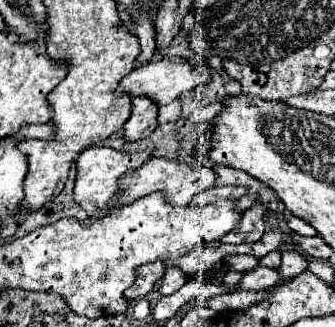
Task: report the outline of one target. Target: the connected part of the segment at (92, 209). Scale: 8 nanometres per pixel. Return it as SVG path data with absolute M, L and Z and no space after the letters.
M89 147L85 149L79 159L77 159L77 177L75 177L75 189L73 189L73 199L75 203L87 213L93 215L97 213L97 209L105 207L105 203L111 201L111 197L117 193L119 187L119 177L135 167L139 167L141 163L145 163L149 159L149 151L139 151L133 155L115 151L111 147Z

